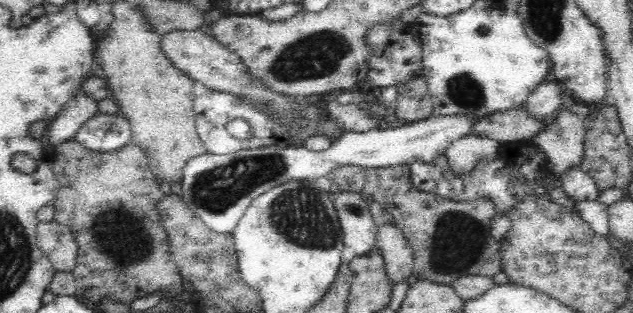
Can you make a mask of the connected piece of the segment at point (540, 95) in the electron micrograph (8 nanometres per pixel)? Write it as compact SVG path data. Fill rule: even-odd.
M543 81L526 97L526 108L537 117L557 115L561 109L561 91L556 81Z

